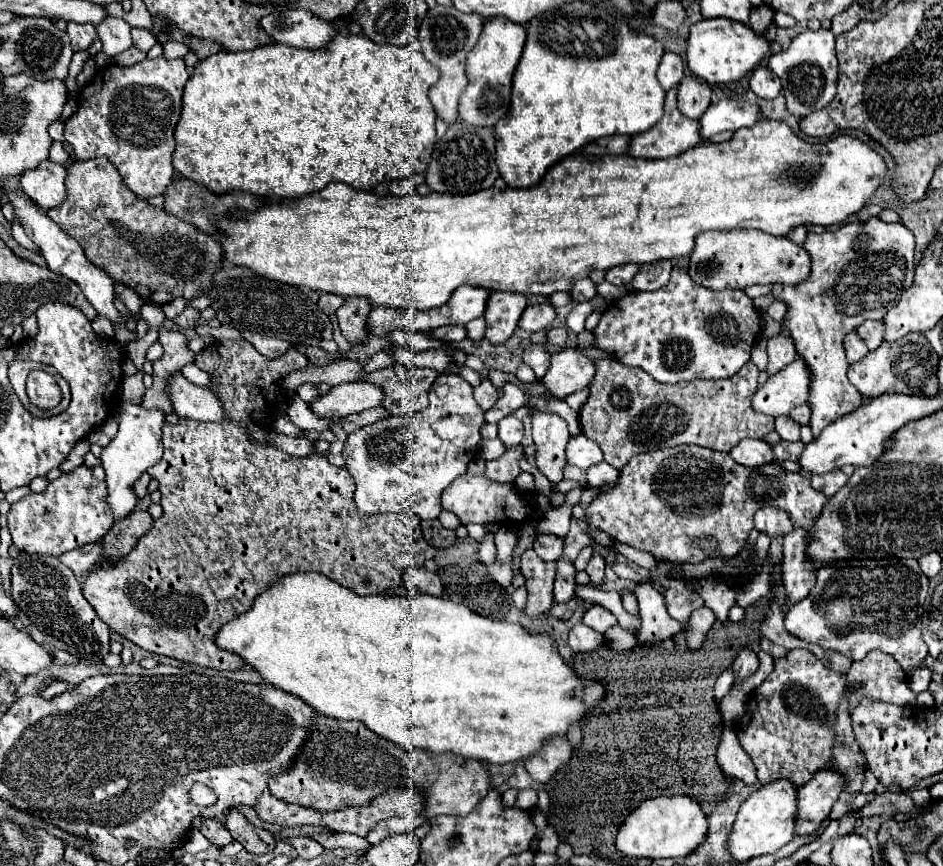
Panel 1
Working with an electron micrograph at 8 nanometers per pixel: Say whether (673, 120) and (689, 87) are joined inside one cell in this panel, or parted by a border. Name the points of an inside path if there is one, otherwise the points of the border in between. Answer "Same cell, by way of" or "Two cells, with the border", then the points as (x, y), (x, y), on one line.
Two cells, with the border (679, 84), (676, 96), (677, 109), (679, 109), (679, 111), (685, 117), (688, 117), (692, 120), (699, 120)

